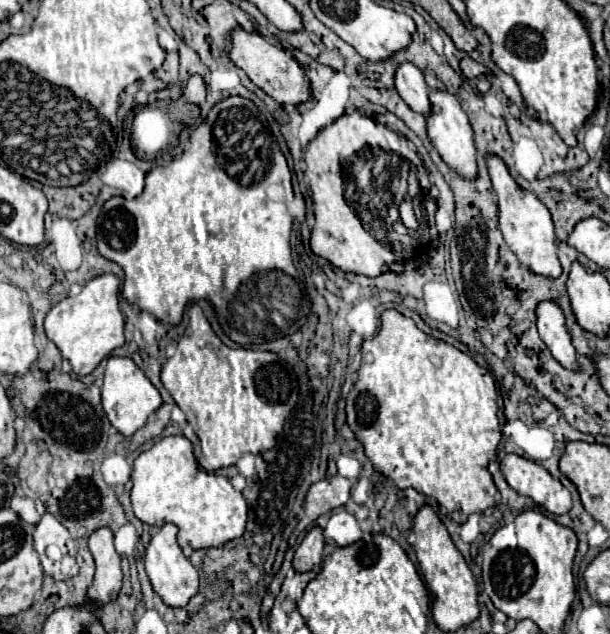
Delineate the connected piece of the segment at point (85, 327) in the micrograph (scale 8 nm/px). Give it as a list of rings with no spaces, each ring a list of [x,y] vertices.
[[[116,275],[94,277],[84,285],[80,295],[66,297],[46,315],[46,335],[62,351],[62,357],[70,361],[76,375],[92,373],[106,355],[124,345],[124,315],[118,307],[118,285],[120,279]]]

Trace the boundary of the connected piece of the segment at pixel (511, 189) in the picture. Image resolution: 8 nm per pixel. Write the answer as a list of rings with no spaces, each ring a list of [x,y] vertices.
[[[488,157],[488,173],[492,179],[492,187],[498,193],[498,209],[500,209],[500,231],[504,235],[504,241],[508,243],[510,251],[518,257],[520,265],[528,271],[558,279],[562,275],[562,265],[556,255],[556,233],[554,233],[554,221],[546,205],[530,191],[524,191],[516,179],[508,173],[508,167],[500,157]]]

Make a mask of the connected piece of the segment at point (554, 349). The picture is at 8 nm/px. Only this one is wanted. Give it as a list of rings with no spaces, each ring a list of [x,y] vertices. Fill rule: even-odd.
[[[542,301],[536,307],[536,325],[542,341],[550,349],[552,357],[566,369],[578,371],[576,349],[566,327],[564,313],[554,301]]]

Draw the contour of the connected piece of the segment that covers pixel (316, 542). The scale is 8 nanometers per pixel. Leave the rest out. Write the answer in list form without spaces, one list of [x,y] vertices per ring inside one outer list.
[[[314,527],[306,537],[304,541],[300,543],[300,547],[296,549],[296,555],[294,555],[294,569],[304,573],[304,571],[310,571],[314,565],[320,565],[322,563],[322,557],[324,557],[324,535],[322,535],[322,529],[320,527]]]

